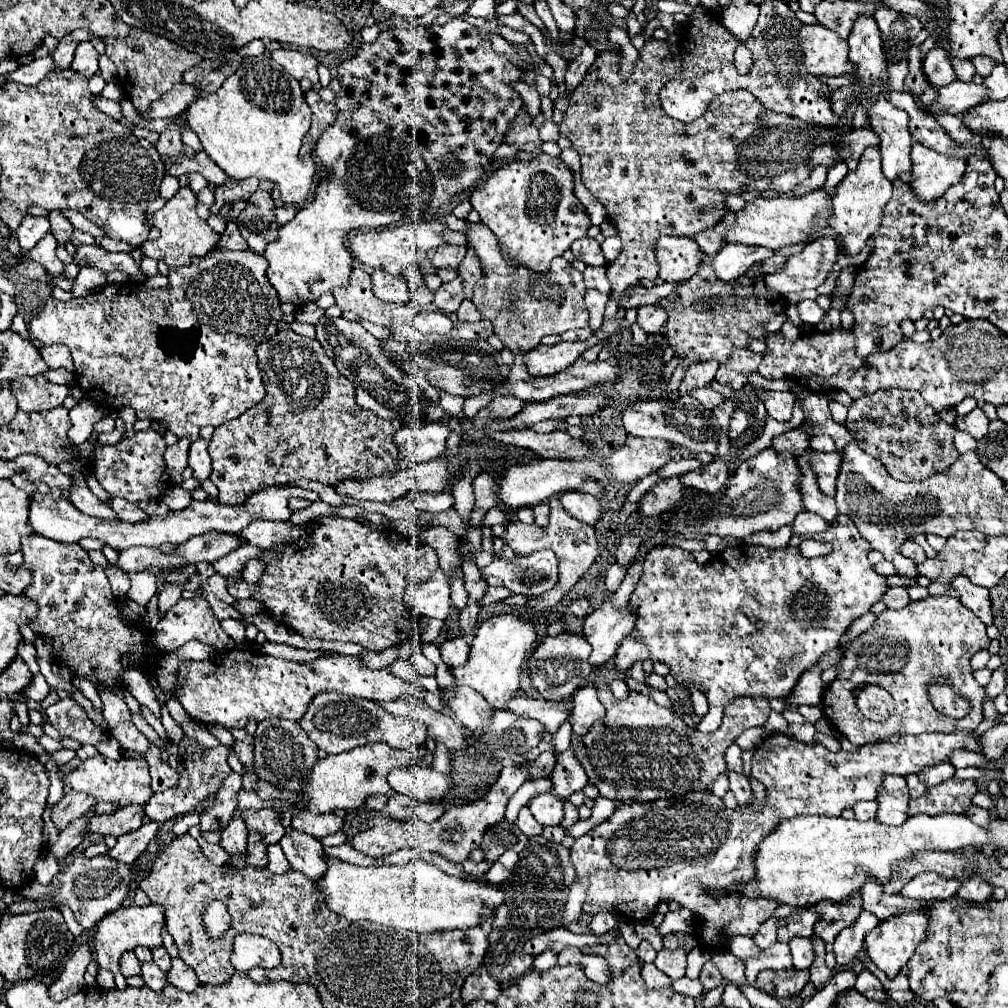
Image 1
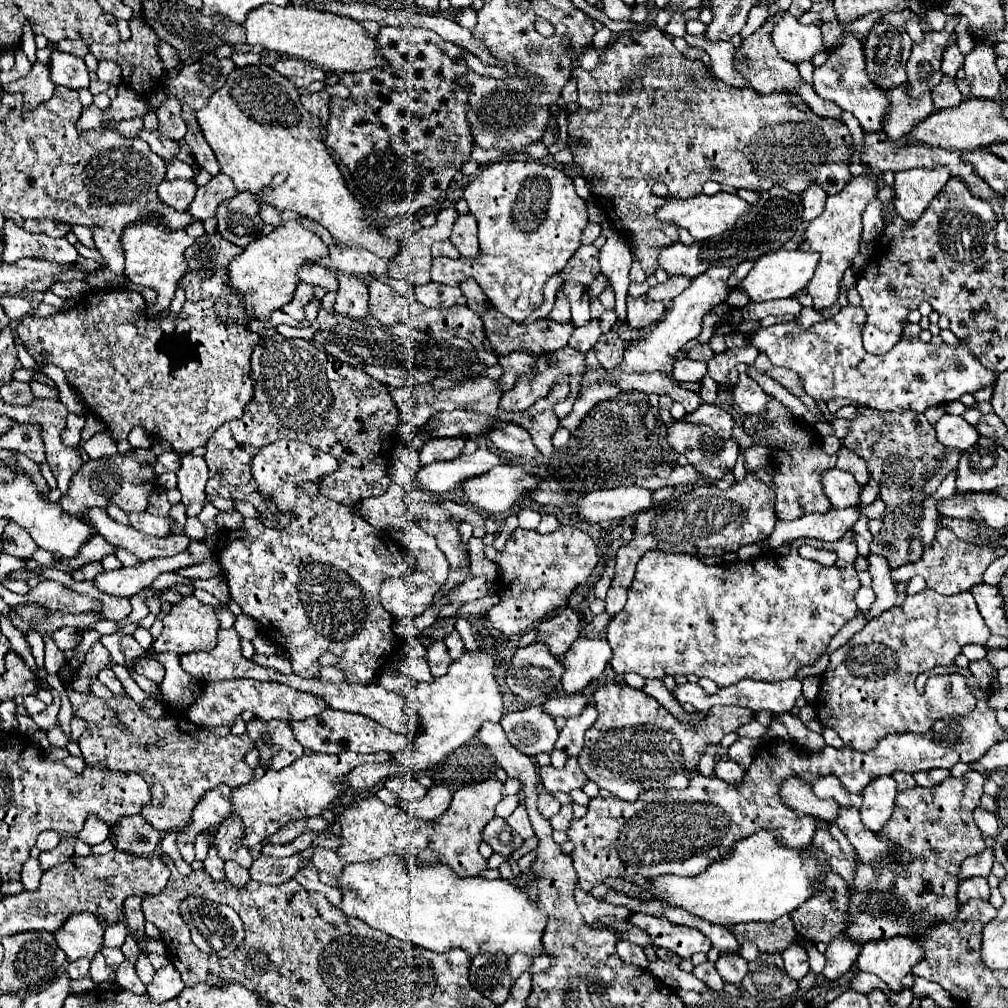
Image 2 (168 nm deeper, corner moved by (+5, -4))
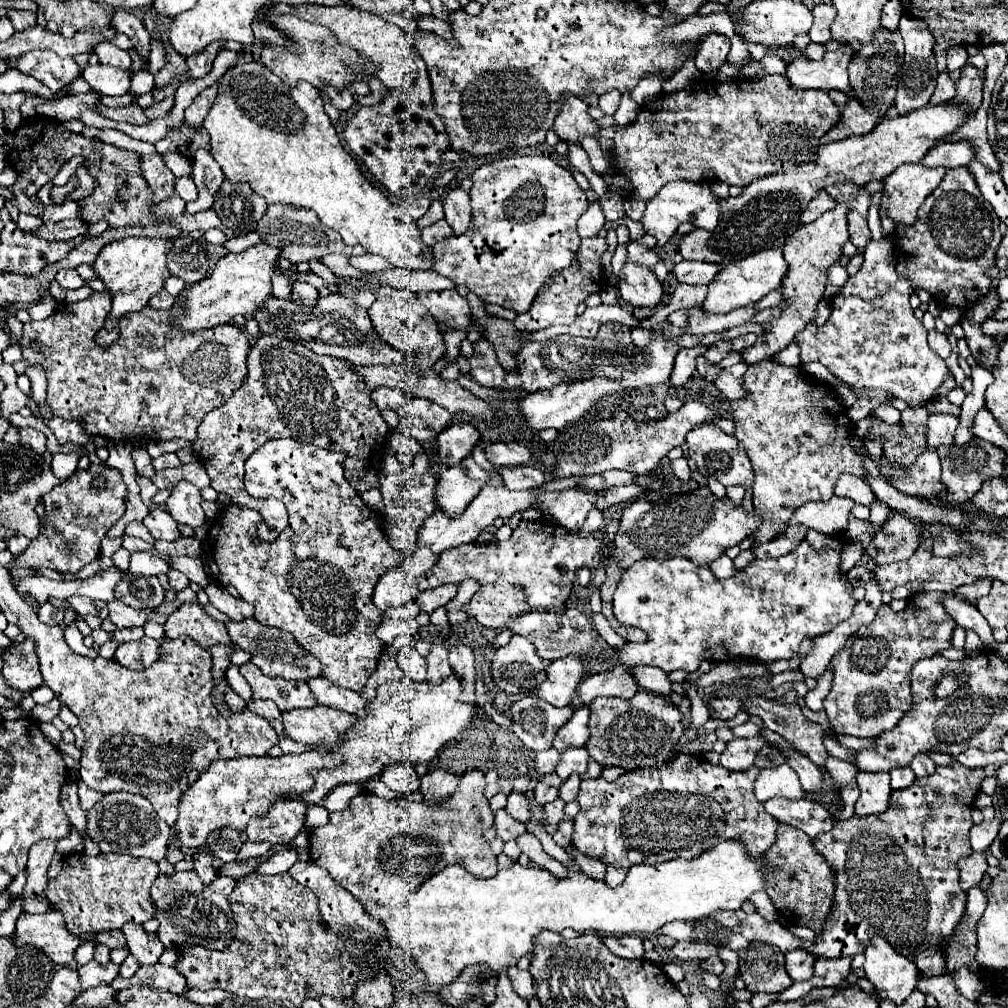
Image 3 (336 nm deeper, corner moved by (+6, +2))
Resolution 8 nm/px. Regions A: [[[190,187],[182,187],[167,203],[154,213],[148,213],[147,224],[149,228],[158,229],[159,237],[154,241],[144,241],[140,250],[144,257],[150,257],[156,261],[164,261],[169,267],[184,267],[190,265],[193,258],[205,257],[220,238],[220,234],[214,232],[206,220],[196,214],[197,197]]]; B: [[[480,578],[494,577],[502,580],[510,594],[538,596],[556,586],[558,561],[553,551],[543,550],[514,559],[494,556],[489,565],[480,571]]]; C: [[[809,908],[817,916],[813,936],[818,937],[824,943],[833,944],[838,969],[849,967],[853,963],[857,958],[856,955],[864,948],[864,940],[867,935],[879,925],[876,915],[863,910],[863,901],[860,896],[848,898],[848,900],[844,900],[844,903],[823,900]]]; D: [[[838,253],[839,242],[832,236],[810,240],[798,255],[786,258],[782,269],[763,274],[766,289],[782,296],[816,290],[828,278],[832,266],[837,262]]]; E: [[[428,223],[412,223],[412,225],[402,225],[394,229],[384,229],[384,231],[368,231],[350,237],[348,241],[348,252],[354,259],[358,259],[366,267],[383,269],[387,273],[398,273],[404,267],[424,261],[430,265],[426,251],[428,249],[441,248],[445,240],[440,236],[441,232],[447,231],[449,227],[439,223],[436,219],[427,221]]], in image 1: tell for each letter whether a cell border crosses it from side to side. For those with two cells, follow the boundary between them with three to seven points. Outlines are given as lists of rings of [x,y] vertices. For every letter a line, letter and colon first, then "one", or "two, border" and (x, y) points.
A: one
B: one
C: two, border (862, 909), (852, 924), (846, 926), (835, 937), (833, 943)
D: one
E: one

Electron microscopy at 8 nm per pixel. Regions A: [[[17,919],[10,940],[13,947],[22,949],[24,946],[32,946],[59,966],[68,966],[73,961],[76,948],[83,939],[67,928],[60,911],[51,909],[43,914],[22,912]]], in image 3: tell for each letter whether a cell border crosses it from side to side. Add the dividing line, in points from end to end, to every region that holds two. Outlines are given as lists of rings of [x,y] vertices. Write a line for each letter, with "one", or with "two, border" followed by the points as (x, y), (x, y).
A: one

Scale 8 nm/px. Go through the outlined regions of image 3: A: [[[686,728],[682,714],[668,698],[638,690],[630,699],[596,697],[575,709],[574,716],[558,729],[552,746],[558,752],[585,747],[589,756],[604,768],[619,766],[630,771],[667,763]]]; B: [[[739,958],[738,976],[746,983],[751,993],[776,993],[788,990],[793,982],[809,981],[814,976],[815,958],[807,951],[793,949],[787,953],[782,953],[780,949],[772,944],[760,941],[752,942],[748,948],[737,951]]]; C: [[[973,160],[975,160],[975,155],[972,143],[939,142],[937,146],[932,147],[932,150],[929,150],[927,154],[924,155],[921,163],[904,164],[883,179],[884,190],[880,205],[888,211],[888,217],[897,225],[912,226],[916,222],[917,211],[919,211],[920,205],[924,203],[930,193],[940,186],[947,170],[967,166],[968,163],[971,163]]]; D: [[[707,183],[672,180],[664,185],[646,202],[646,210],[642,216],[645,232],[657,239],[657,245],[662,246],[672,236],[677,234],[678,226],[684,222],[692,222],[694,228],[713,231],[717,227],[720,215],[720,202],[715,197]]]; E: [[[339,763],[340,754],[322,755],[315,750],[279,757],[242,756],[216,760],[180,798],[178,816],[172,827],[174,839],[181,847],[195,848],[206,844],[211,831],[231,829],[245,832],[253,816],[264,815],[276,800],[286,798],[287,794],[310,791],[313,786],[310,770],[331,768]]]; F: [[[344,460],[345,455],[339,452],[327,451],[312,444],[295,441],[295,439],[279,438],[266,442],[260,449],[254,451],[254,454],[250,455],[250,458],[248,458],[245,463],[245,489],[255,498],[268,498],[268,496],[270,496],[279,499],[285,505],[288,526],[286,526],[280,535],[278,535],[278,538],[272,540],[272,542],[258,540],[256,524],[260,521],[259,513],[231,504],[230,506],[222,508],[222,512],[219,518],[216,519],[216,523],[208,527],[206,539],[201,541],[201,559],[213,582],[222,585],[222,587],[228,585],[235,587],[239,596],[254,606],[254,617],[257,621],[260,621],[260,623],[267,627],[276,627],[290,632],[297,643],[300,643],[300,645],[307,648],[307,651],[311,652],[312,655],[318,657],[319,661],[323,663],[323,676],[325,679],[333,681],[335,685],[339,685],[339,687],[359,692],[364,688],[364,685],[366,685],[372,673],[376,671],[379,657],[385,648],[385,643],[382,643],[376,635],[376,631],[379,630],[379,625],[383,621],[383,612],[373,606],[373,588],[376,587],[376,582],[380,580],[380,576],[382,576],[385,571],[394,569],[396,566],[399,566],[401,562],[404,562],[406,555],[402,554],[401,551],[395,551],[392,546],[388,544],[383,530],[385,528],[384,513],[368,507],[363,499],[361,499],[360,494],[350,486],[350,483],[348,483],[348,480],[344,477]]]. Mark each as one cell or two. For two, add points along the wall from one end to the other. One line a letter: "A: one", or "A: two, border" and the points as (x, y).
A: two, border (587, 705), (589, 711), (587, 727), (590, 735), (585, 746)
B: two, border (785, 954), (784, 968), (793, 981)
C: two, border (920, 164), (927, 168), (942, 166), (946, 170)
D: one
E: one
F: one

